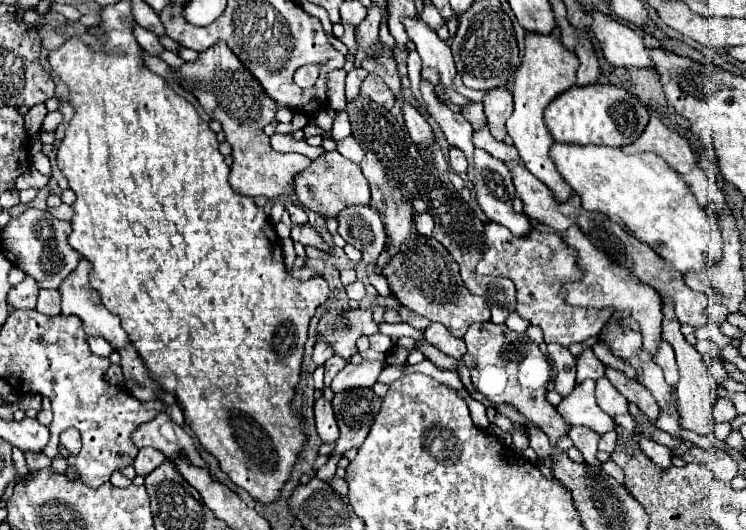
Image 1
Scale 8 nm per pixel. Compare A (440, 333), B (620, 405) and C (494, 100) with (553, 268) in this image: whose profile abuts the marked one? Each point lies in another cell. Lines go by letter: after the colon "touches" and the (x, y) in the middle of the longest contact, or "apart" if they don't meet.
A: apart
B: apart
C: apart

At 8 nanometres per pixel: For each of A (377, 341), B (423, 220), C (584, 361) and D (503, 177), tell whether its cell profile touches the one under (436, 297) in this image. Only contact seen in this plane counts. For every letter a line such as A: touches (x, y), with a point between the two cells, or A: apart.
A: apart
B: touches (421, 234)
C: apart
D: apart

